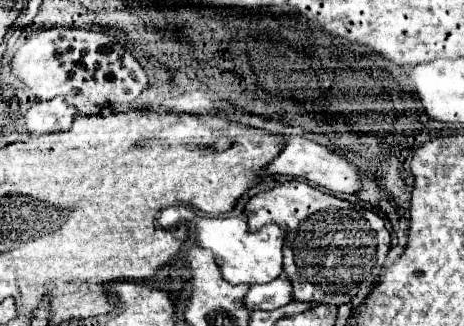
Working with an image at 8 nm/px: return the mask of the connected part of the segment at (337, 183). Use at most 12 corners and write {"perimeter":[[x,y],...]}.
{"perimeter":[[301,135],[265,167],[337,193],[357,193],[359,173]]}

